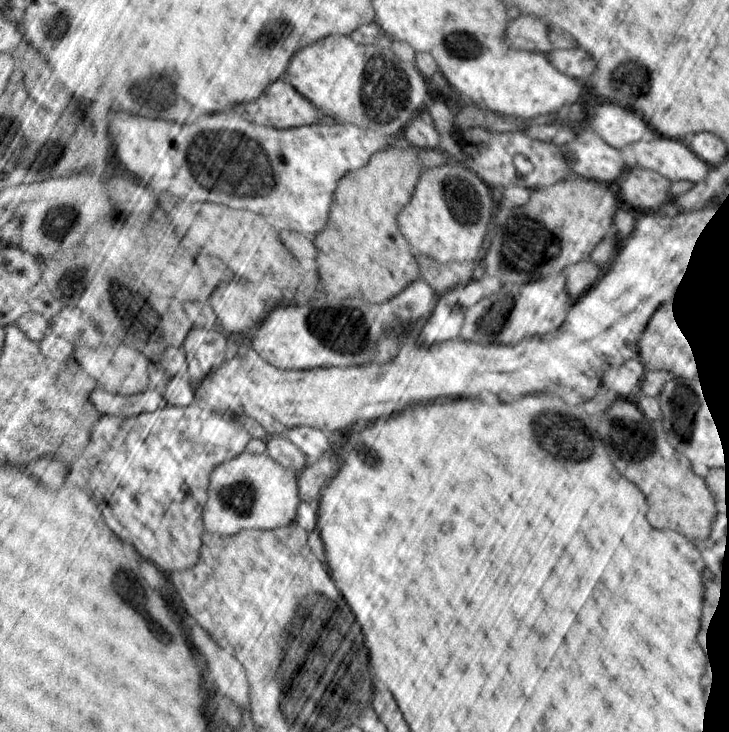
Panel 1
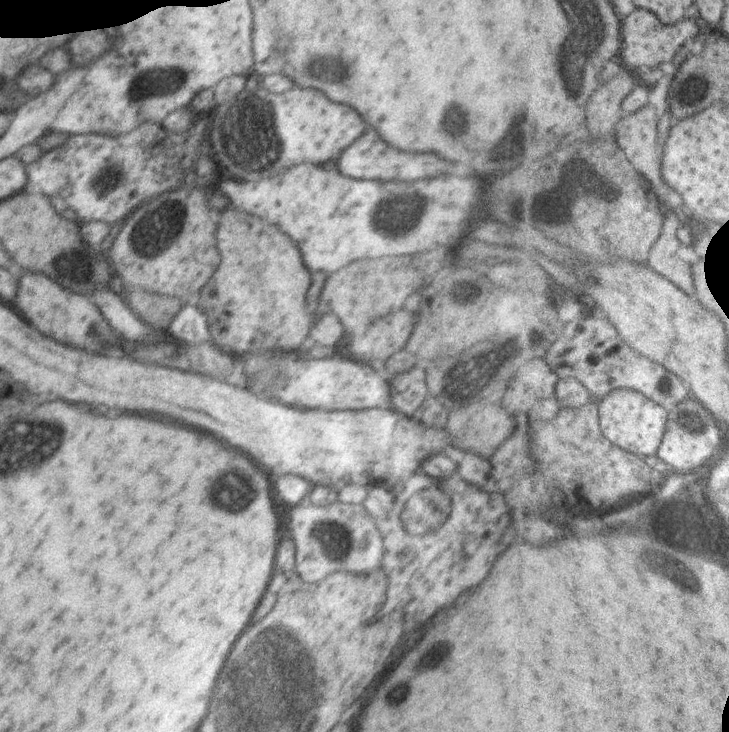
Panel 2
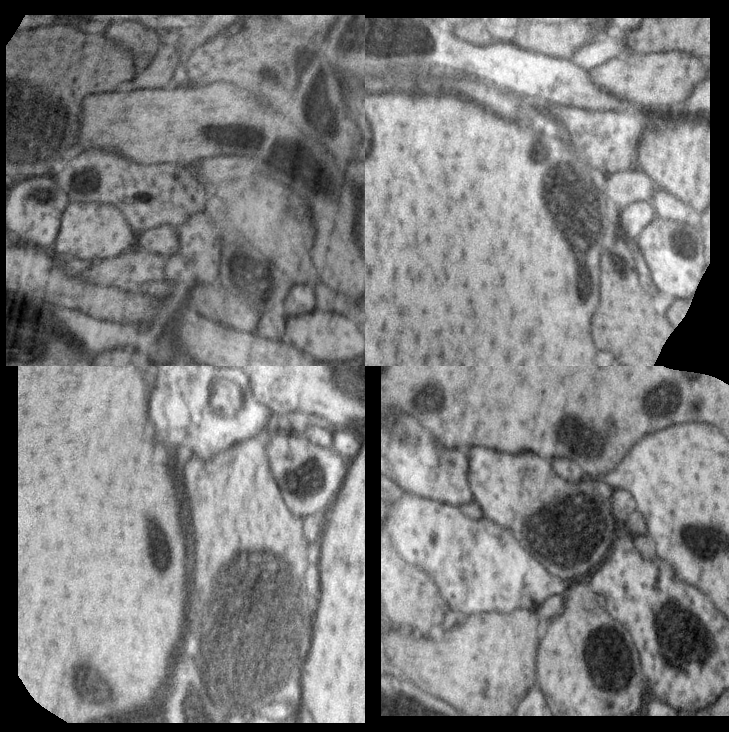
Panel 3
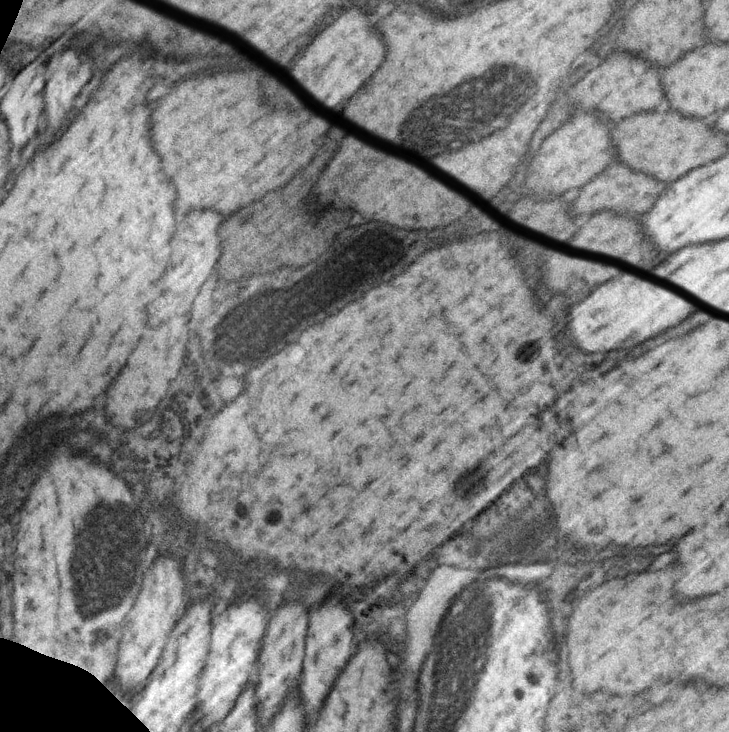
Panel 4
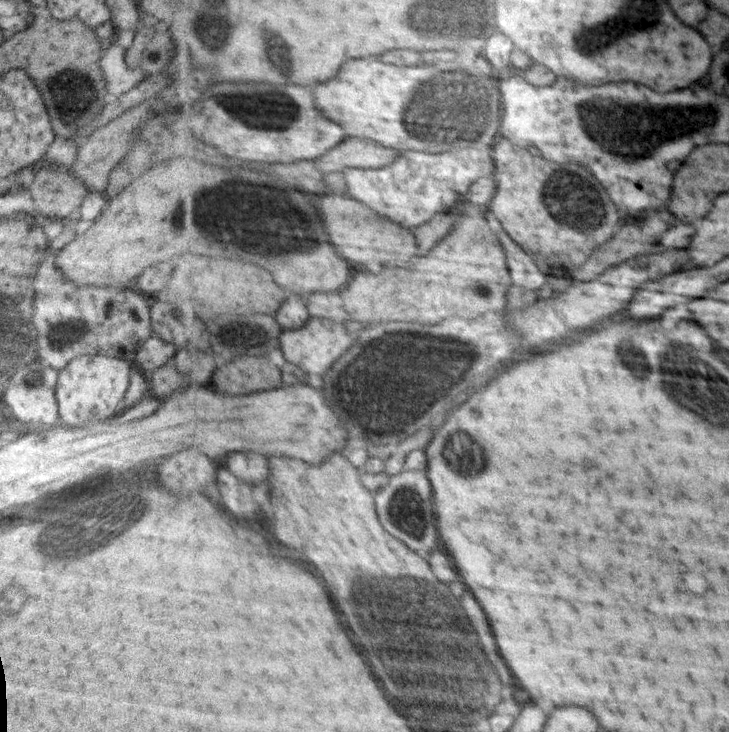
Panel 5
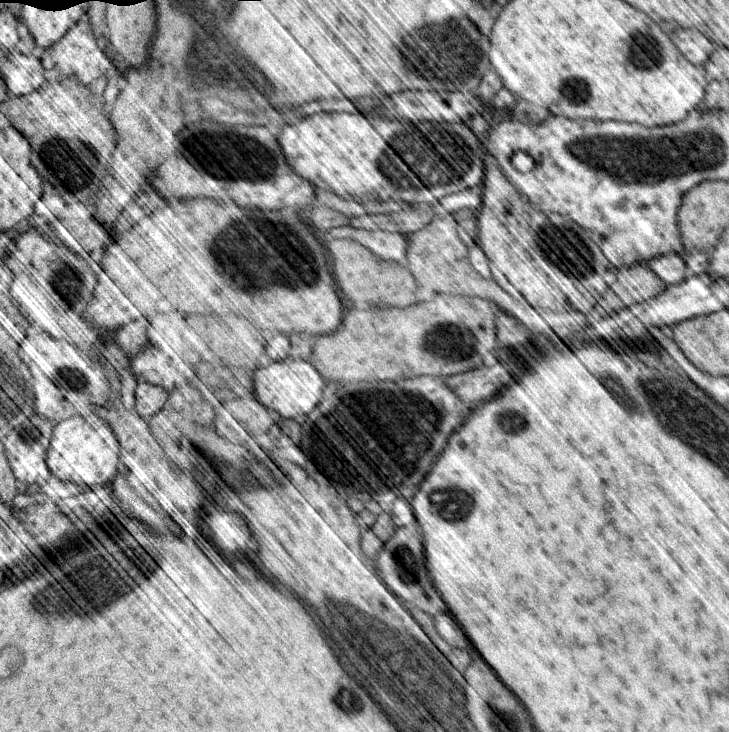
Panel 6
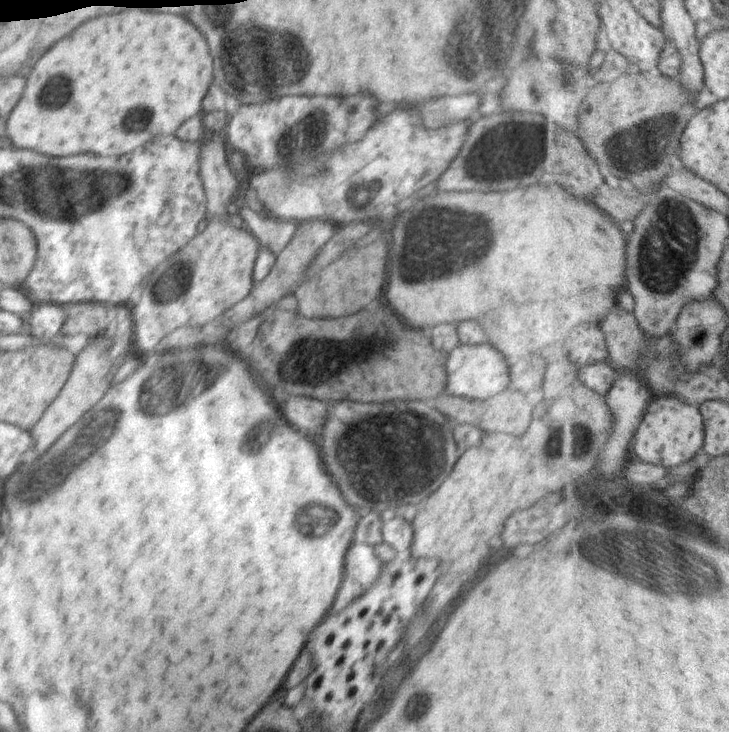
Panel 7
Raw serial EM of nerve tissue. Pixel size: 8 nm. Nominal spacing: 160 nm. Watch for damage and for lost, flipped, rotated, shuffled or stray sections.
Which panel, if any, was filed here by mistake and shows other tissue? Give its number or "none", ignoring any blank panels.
4

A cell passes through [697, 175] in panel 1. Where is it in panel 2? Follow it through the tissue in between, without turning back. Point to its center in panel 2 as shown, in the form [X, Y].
[171, 47]

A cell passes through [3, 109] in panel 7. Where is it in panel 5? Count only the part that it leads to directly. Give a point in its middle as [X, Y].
[693, 9]

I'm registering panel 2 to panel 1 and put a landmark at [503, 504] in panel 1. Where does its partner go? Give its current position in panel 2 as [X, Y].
[91, 530]

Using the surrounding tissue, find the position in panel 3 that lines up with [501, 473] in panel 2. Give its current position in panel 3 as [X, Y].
[170, 345]

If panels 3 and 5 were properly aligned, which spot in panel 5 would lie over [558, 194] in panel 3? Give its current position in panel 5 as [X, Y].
[677, 399]

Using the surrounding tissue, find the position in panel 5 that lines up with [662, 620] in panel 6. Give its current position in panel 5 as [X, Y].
[666, 576]

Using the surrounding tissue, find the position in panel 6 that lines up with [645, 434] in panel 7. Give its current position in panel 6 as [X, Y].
[108, 451]

